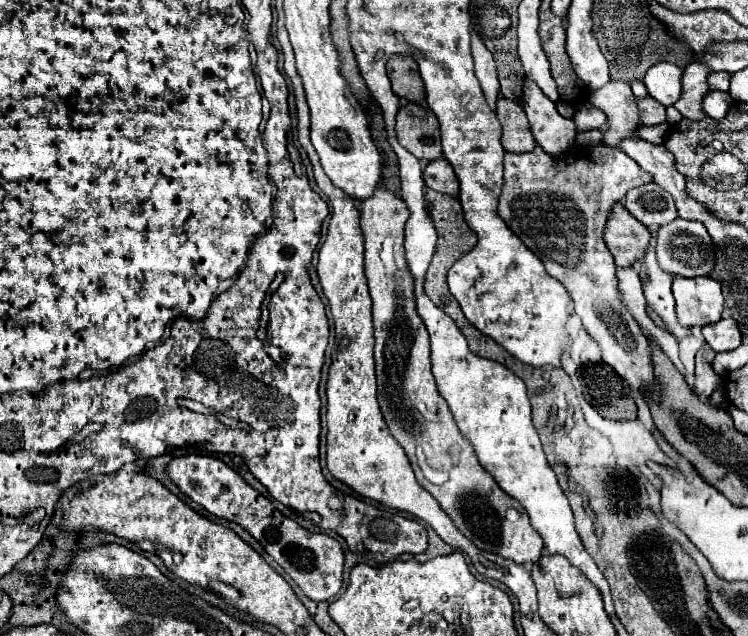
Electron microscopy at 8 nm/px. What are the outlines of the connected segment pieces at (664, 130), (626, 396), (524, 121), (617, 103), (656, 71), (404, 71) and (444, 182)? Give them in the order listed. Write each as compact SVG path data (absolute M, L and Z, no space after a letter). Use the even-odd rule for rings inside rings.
M640 124L638 126L638 130L636 130L636 134L640 136L640 138L644 138L644 140L648 140L648 142L654 142L654 144L662 144L664 142L664 138L666 138L666 134L668 134L668 124L664 126L644 126L644 124Z
M604 362L582 368L582 388L586 400L598 414L610 420L634 420L636 402L630 386Z
M498 98L496 116L502 124L502 146L508 152L528 152L536 146L524 108L516 100Z
M610 80L602 88L590 94L590 102L604 110L608 116L608 130L604 132L602 142L608 146L618 146L618 140L624 136L636 136L634 130L640 124L636 98L628 82Z
M660 62L646 72L644 84L652 98L656 98L664 106L672 106L680 98L680 88L682 88L680 78L682 78L680 66L670 62Z
M394 56L394 58L388 60L388 66L386 66L394 94L418 104L424 102L426 90L418 72L418 64L412 58L406 60L406 56ZM394 58L400 58L400 60L394 60Z
M444 158L428 162L428 166L424 170L424 182L436 192L442 192L448 196L458 196L458 178L456 178L452 166Z

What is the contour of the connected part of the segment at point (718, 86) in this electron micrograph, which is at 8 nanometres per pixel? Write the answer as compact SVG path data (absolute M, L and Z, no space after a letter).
M710 72L710 76L708 76L710 90L728 92L728 84L730 84L730 74L726 74L726 72Z

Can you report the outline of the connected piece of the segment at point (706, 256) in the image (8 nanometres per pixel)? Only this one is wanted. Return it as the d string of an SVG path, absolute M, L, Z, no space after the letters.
M676 218L674 222L660 226L656 236L656 258L664 272L670 272L674 276L684 276L684 278L710 276L716 264L714 242L708 230L704 228L704 224L696 220L682 220L682 218Z

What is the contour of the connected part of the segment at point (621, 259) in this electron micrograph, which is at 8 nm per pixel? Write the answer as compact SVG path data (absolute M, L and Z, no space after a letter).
M616 202L606 220L604 240L616 260L616 266L628 268L644 256L650 234L644 224L640 224L620 202Z

